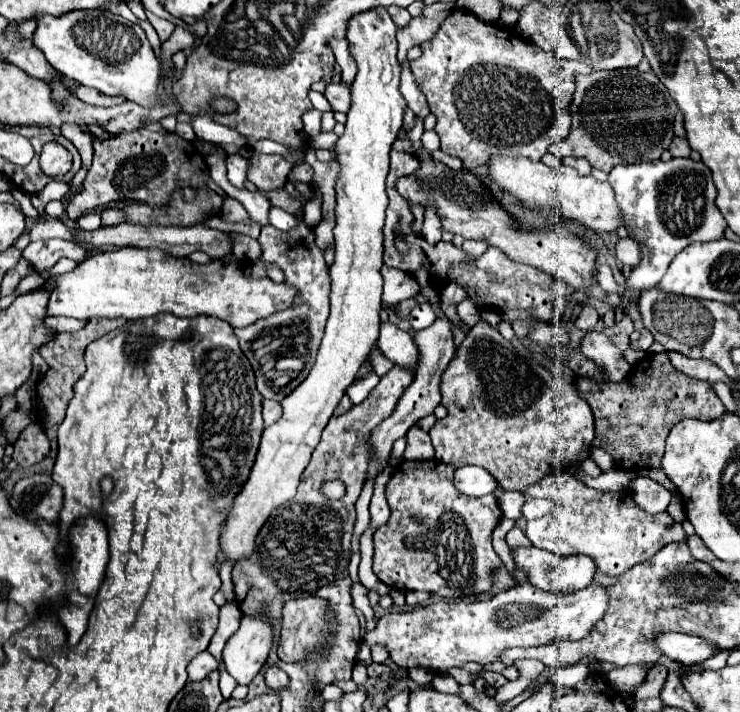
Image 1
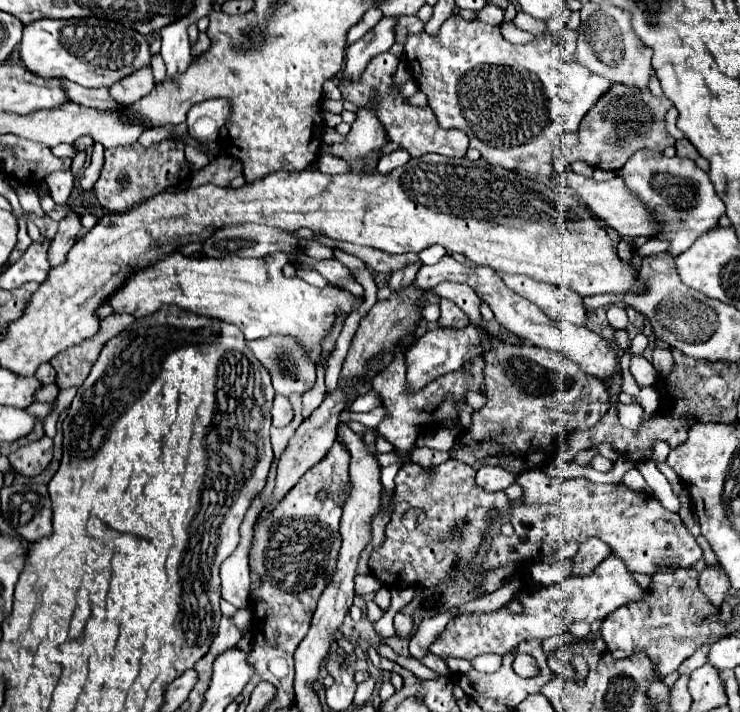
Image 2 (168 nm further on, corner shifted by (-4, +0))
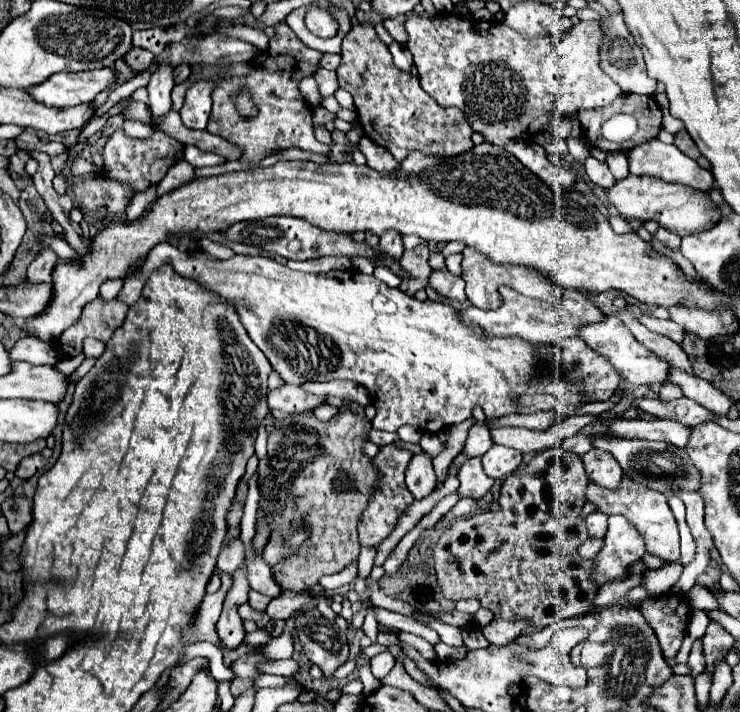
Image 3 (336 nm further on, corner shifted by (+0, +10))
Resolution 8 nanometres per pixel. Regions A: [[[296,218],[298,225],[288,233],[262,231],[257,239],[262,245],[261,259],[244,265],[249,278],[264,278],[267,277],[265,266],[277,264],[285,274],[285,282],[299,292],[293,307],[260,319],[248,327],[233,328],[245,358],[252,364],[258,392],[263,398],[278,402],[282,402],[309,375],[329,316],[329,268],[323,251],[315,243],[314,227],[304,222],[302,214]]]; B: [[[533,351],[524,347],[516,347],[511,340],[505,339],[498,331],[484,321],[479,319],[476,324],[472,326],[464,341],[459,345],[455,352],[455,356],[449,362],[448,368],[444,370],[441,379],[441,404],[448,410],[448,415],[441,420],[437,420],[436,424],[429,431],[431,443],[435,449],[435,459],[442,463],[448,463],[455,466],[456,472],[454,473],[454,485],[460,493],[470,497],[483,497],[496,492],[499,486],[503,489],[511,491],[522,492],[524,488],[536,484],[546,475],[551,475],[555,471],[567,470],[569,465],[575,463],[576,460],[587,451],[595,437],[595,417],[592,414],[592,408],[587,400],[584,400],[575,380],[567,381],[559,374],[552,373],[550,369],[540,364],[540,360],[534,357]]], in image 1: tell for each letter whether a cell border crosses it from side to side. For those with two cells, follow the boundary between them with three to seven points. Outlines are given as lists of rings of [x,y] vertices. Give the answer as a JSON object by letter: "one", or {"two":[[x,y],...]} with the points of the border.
{"A":"one","B":{"two":[[457,468],[466,464],[482,466],[499,485]]}}

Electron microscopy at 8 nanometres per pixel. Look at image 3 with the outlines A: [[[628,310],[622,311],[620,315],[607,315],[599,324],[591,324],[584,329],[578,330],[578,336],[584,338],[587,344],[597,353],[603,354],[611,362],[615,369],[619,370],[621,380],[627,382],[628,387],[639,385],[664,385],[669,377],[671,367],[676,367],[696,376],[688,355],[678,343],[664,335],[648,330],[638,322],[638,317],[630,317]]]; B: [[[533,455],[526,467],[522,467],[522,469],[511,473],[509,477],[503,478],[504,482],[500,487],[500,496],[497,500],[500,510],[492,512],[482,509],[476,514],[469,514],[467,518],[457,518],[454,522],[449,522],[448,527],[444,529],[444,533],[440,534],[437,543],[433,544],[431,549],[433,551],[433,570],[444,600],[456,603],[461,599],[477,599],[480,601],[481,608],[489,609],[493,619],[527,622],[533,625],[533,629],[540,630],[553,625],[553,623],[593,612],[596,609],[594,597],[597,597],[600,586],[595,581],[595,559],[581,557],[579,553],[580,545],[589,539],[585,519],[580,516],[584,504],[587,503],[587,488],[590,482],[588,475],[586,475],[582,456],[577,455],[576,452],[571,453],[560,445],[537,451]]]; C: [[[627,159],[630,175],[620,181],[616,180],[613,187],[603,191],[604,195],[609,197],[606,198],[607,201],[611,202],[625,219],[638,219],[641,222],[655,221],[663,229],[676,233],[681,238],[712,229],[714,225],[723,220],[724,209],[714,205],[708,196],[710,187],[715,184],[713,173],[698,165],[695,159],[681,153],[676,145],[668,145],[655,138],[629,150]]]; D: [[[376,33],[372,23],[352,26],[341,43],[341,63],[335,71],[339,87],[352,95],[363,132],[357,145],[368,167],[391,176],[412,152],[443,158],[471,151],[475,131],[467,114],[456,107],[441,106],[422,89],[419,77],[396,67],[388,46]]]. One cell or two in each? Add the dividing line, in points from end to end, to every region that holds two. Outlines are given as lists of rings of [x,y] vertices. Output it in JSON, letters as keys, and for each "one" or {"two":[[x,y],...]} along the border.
{"A":{"two":[[617,318],[625,324],[638,340],[658,353],[671,366]]},"B":"one","C":{"two":[[630,174],[655,176],[663,180],[694,186],[707,192]]},"D":{"two":[[363,136],[368,136],[383,146],[399,162]]}}

